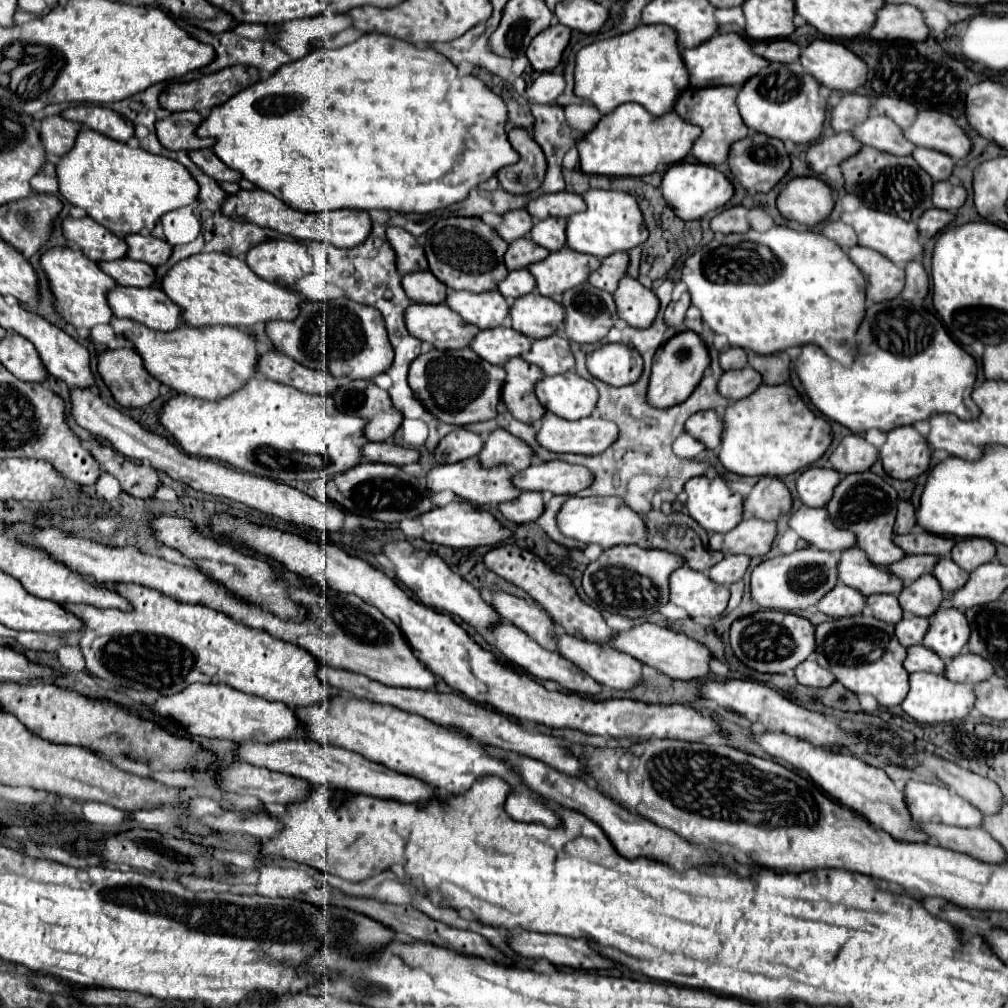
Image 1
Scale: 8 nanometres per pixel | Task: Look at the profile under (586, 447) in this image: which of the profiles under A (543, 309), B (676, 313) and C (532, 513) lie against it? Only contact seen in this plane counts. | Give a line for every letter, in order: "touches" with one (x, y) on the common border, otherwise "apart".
A: apart
B: apart
C: apart

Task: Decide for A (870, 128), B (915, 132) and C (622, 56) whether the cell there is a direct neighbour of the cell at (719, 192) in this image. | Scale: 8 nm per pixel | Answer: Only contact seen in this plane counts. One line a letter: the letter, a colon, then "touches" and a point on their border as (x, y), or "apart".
A: apart
B: apart
C: apart

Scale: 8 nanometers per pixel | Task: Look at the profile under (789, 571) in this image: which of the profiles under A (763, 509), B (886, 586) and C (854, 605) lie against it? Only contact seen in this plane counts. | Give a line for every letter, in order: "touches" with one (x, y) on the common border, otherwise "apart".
A: apart
B: touches (836, 569)
C: touches (823, 596)

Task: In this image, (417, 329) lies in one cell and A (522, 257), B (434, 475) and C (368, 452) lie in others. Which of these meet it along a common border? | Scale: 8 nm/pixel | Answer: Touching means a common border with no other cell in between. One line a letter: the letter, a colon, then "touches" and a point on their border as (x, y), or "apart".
A: apart
B: apart
C: apart

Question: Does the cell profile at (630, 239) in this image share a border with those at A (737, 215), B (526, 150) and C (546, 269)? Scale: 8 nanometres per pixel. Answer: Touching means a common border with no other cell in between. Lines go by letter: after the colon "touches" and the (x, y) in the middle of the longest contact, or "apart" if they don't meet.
A: apart
B: apart
C: touches (582, 252)

